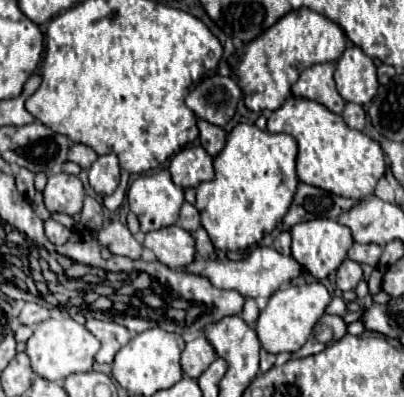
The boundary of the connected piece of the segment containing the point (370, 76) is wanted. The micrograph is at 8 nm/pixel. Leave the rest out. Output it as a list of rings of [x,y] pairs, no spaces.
[[[349,46],[335,66],[335,84],[345,102],[371,102],[379,86],[373,60],[361,48]]]

